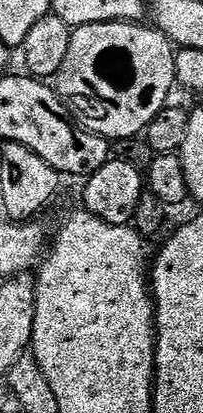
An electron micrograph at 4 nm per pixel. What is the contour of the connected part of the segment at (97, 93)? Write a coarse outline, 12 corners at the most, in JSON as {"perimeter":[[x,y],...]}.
{"perimeter":[[74,28],[59,98],[86,130],[134,140],[176,90],[167,36]]}

